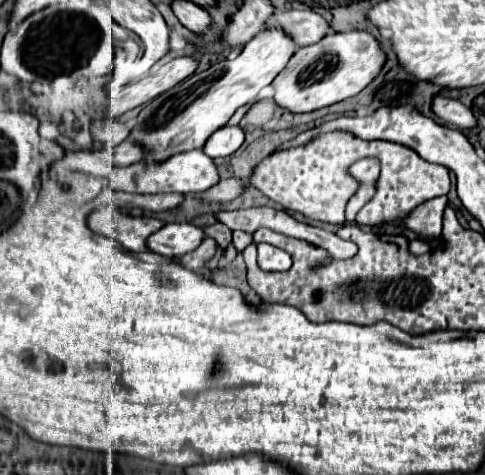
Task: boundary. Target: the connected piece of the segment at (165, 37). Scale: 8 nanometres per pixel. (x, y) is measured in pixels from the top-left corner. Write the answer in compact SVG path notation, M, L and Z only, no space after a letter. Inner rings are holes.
M117 22L129 30L151 58L161 58L169 50L169 26L165 22Z

